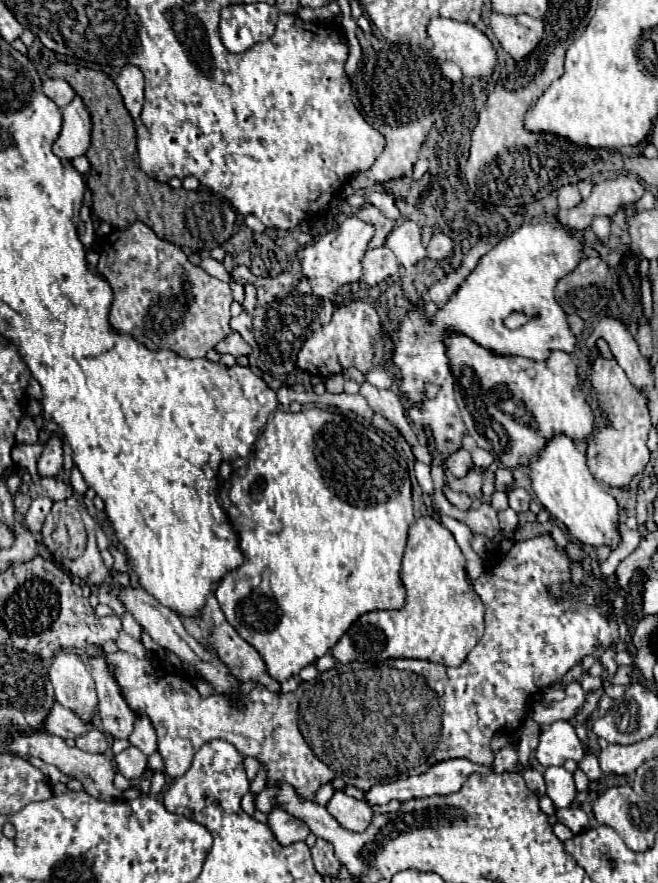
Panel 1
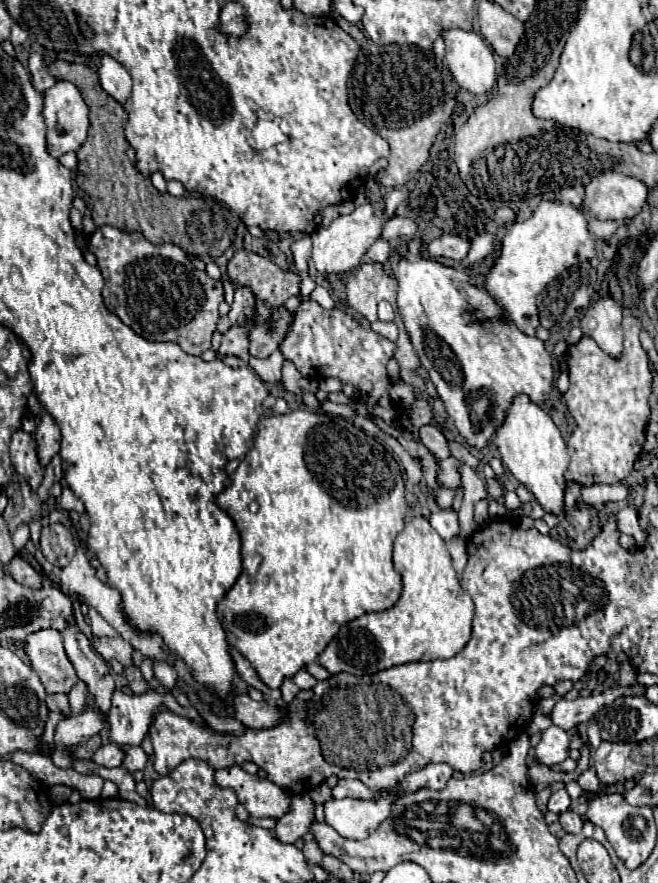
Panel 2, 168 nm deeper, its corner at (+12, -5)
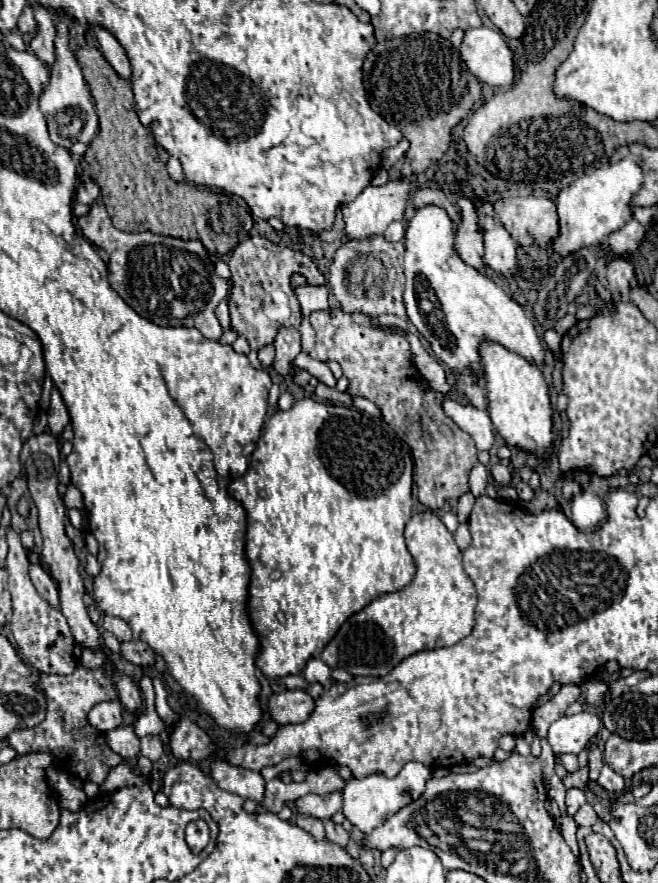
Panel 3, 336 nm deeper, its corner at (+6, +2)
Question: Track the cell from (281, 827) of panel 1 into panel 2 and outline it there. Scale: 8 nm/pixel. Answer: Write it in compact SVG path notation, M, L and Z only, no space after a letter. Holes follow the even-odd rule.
M308 794L292 796L292 810L276 822L274 834L284 844L296 844L302 838L314 820L314 802Z

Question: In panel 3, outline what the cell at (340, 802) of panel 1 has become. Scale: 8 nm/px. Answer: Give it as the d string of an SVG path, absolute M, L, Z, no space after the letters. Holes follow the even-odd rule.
M408 761L396 777L384 777L382 773L372 773L372 775L366 775L362 779L352 777L350 781L346 781L346 787L344 787L344 807L342 807L342 811L354 827L358 827L362 833L370 835L376 827L384 825L402 807L416 801L424 793L426 781L430 781L432 777L434 777L432 769L418 763L418 761Z

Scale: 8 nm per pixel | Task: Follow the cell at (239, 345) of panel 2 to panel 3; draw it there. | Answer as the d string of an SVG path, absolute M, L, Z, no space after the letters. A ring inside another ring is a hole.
M260 235L240 241L228 259L228 267L232 271L232 289L228 295L232 329L244 335L252 349L270 345L282 327L300 327L300 303L290 287L292 273L302 273L310 285L326 285L324 275L308 255L280 247Z

